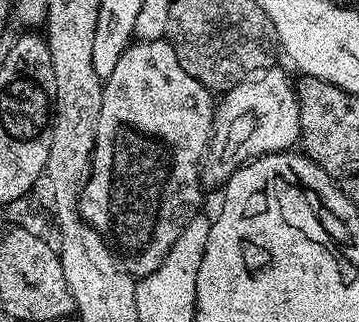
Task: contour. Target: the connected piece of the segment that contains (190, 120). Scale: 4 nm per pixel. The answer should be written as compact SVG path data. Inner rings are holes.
M158 40L156 42L134 41L119 56L119 64L115 64L115 69L111 71L111 76L104 79L101 88L101 107L99 108L99 120L97 121L97 131L93 141L93 156L89 168L89 177L85 181L85 187L81 189L81 200L79 203L79 213L94 230L113 233L112 241L119 247L124 261L127 263L127 269L134 276L144 276L159 268L159 264L171 252L171 244L179 240L183 228L202 209L201 193L201 164L206 150L209 149L209 137L213 135L213 112L215 109L215 98L211 91L195 76L189 75L183 64L179 64L179 56L175 56L175 48L167 40Z

